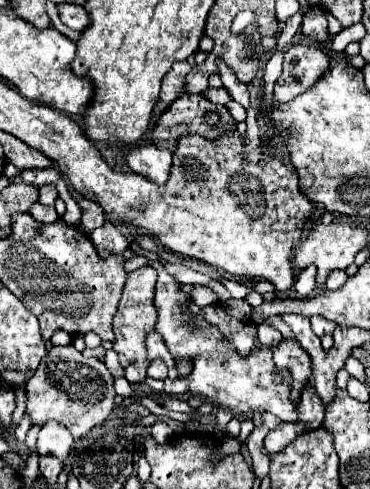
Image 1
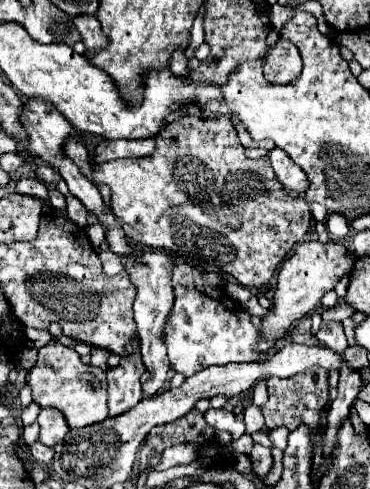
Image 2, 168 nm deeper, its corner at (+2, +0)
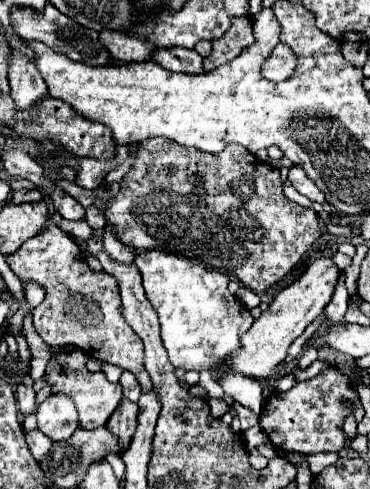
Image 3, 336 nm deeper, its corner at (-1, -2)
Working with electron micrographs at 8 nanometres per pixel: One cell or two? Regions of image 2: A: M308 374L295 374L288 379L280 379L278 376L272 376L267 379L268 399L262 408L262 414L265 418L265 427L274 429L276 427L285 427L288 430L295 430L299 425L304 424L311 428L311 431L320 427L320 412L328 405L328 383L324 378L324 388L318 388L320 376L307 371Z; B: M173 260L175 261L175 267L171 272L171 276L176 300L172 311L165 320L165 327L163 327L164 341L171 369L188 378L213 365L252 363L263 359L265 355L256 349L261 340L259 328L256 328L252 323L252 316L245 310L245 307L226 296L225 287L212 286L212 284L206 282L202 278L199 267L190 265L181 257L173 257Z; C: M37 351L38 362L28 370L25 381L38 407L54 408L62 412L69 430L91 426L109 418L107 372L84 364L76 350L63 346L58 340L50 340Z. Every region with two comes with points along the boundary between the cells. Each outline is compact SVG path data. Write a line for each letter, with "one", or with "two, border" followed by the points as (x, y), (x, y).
A: one
B: one
C: one

